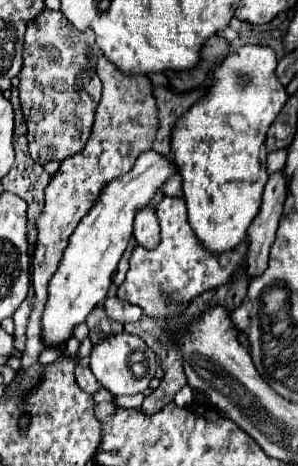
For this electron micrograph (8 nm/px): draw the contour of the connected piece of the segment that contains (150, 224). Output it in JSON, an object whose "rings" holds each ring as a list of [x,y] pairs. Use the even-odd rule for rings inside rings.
{"rings":[[[145,206],[135,214],[135,226],[133,226],[135,240],[145,248],[155,248],[159,242],[159,220],[153,208]]]}

